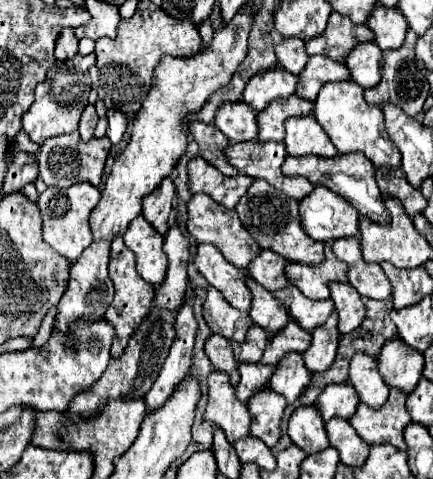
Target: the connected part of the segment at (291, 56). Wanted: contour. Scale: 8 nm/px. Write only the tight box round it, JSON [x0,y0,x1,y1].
[276,38,308,74]

